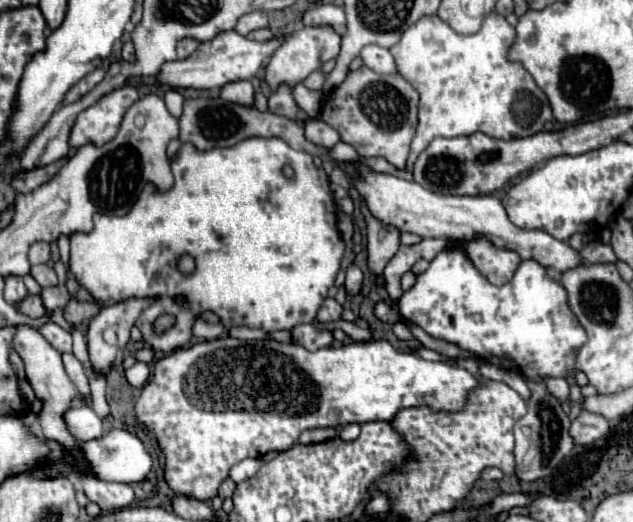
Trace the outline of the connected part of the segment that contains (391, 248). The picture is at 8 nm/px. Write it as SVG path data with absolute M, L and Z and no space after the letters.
M362 199L360 203L364 219L368 223L368 269L372 271L372 275L380 275L400 247L400 229L378 221L376 217L372 217Z

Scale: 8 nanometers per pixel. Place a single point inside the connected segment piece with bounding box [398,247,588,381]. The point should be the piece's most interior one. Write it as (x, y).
(526, 326)

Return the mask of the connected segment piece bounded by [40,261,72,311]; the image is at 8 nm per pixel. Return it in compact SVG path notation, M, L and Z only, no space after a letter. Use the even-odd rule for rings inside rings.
M56 261L54 269L58 273L58 285L54 285L54 287L42 287L42 291L40 291L42 305L44 305L46 311L54 311L56 307L64 307L72 299L72 295L66 289L66 271L64 271L62 261Z

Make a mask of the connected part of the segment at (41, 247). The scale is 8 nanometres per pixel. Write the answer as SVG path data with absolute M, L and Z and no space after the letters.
M44 241L32 243L28 249L28 259L32 265L40 265L40 263L48 263L50 261L50 247Z

